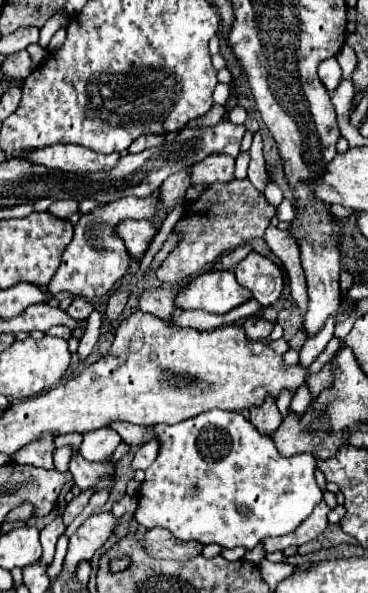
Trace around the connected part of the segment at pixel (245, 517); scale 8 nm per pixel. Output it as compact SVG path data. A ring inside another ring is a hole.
M212 409L208 413L200 413L200 417L192 417L188 421L182 421L182 423L176 423L176 425L154 425L154 433L156 437L160 439L160 453L158 453L158 459L152 467L146 469L146 479L144 483L140 485L140 491L138 491L138 509L134 513L136 521L140 525L144 525L146 529L152 529L152 527L164 527L168 531L172 531L178 539L182 541L200 541L204 545L208 543L218 543L226 549L230 547L246 547L246 549L254 549L260 541L264 541L266 537L278 537L278 535L288 535L292 533L304 519L310 517L312 509L322 501L322 491L320 487L316 485L316 477L314 477L314 471L316 471L316 459L310 455L310 453L302 453L302 455L294 455L294 457L282 457L272 439L268 435L262 435L254 429L254 425L242 415L242 413L230 413L230 411L222 411L222 409ZM190 487L198 487L198 495L192 493Z

